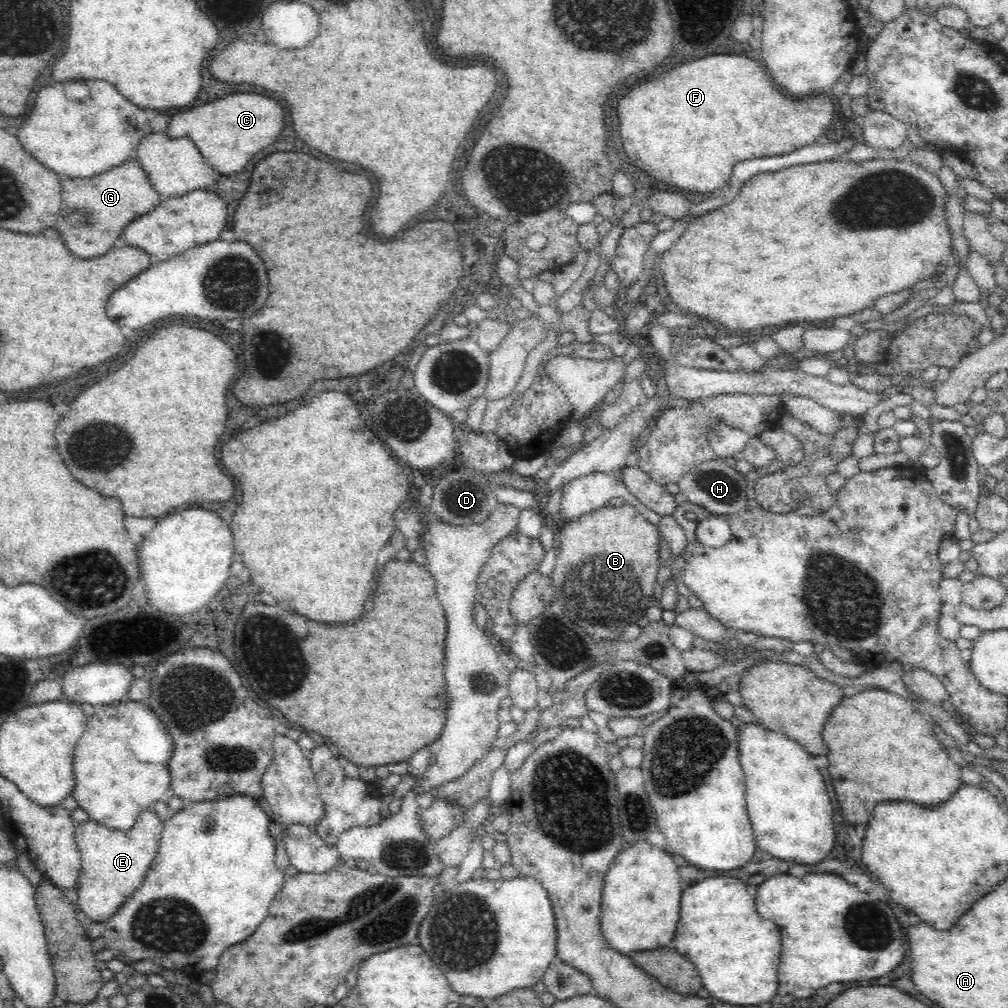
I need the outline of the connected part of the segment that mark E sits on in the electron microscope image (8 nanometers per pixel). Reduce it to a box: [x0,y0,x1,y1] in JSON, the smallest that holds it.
[74,809,163,924]

